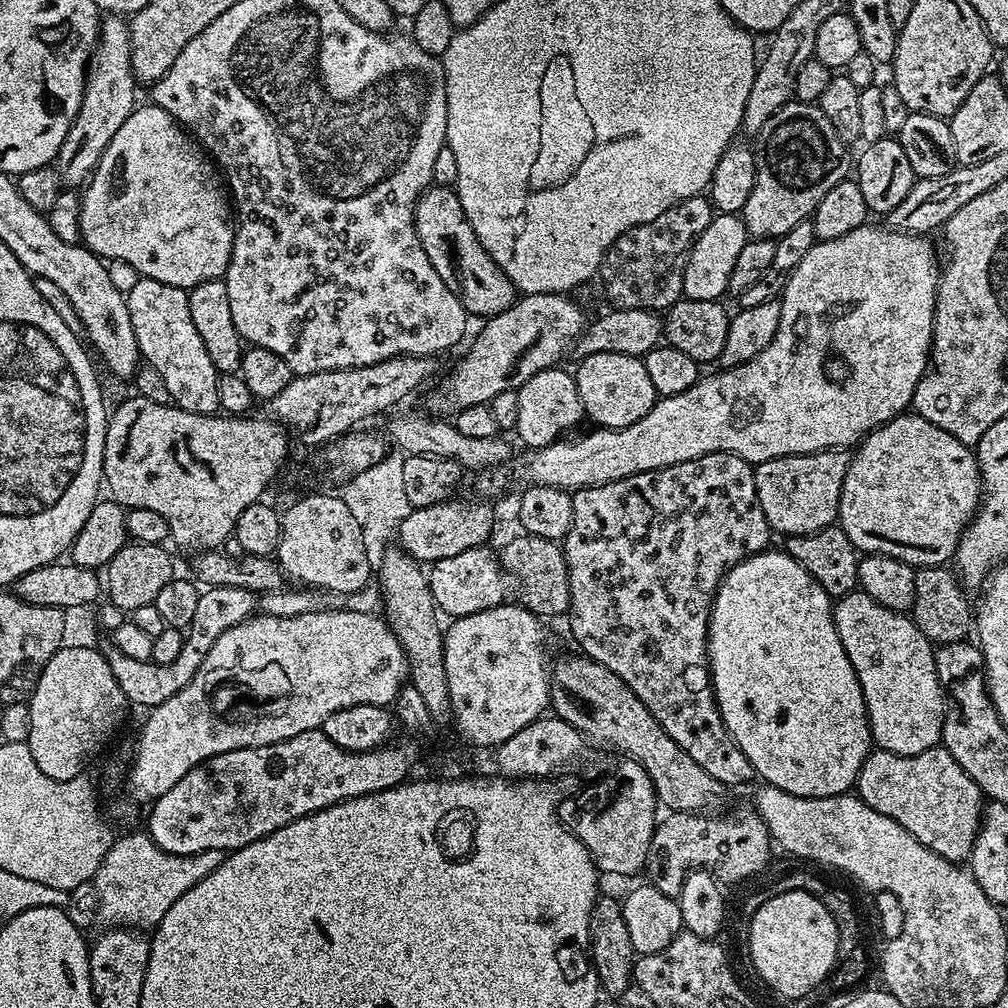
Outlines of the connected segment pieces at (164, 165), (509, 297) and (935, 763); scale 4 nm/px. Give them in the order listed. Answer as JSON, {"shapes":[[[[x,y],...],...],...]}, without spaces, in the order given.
{"shapes":[[[[151,102],[145,104],[145,108],[144,105],[137,106],[130,114],[130,118],[126,118],[126,122],[122,122],[118,134],[114,134],[114,138],[110,138],[110,146],[106,146],[98,166],[92,171],[92,175],[83,189],[80,196],[80,238],[85,248],[105,261],[130,262],[130,266],[134,266],[134,270],[138,270],[141,277],[191,290],[196,284],[221,279],[227,273],[228,263],[232,257],[232,243],[236,237],[234,212],[230,207],[230,196],[226,191],[225,181],[222,179],[217,165],[209,159],[203,147],[166,110],[162,110]]],[[[429,186],[416,203],[416,233],[430,266],[438,270],[438,278],[450,286],[450,290],[462,302],[462,306],[473,317],[487,318],[497,316],[512,307],[518,299],[516,287],[502,274],[498,262],[486,254],[474,226],[465,218],[462,202],[456,196],[455,187]]],[[[942,746],[913,756],[873,750],[854,788],[866,806],[894,818],[898,826],[910,830],[910,834],[914,834],[922,846],[934,850],[934,854],[953,862],[964,862],[971,857],[986,811],[986,796],[974,778],[970,778]]]]}

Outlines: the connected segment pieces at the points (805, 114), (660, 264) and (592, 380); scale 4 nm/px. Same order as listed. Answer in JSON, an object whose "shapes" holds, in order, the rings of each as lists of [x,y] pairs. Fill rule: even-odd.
{"shapes":[[[[789,102],[782,105],[777,112],[762,126],[762,130],[755,133],[754,151],[756,153],[756,173],[754,174],[754,190],[750,190],[750,198],[746,198],[746,206],[742,219],[749,237],[752,238],[779,238],[786,234],[798,222],[809,219],[812,211],[822,202],[832,187],[838,186],[850,172],[850,156],[845,141],[836,135],[834,126],[826,114],[822,114],[819,103],[802,104]]],[[[701,194],[670,206],[670,210],[662,210],[662,214],[658,214],[658,218],[654,218],[654,222],[642,222],[638,226],[626,230],[610,245],[608,253],[604,255],[604,260],[600,264],[598,280],[604,283],[604,296],[609,300],[609,305],[622,310],[642,310],[644,308],[647,312],[656,312],[657,310],[667,310],[672,304],[678,303],[684,296],[682,278],[688,261],[688,252],[702,234],[702,230],[706,230],[706,226],[710,226],[713,215],[711,199],[707,195]]],[[[590,354],[579,361],[580,365],[574,368],[578,394],[580,395],[580,404],[584,407],[584,416],[593,420],[593,425],[602,428],[625,428],[642,414],[649,412],[657,402],[656,391],[650,383],[650,378],[646,375],[646,366],[643,359],[638,356],[627,356],[626,354]]]]}

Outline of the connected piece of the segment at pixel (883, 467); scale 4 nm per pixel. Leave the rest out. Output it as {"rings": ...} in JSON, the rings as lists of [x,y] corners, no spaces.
{"rings":[[[905,414],[868,433],[855,452],[842,482],[838,527],[850,538],[857,553],[898,558],[916,568],[947,565],[955,557],[958,542],[980,506],[982,485],[975,451],[958,442],[954,434],[934,426],[934,422]]]}

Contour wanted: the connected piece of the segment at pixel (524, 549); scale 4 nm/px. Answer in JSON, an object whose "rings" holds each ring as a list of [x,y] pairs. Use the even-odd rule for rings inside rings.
{"rings":[[[519,534],[504,549],[499,549],[501,568],[513,581],[520,583],[519,603],[538,617],[560,616],[572,607],[570,602],[570,578],[566,570],[564,549],[557,541]]]}

